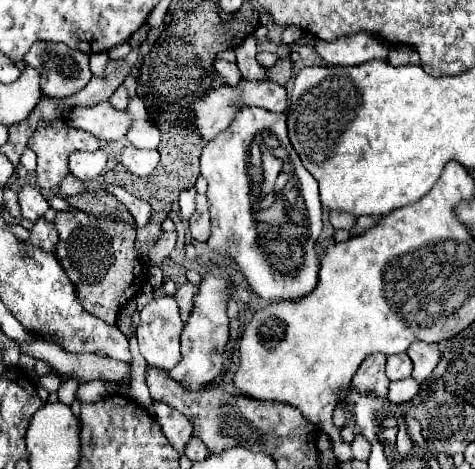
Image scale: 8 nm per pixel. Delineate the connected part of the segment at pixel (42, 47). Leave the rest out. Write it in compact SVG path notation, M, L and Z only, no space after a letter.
M36 41L30 51L24 55L24 63L28 67L34 67L40 73L40 89L44 95L54 99L64 99L80 89L86 87L90 81L90 67L88 67L88 55L68 49L64 43L50 43L50 41Z

